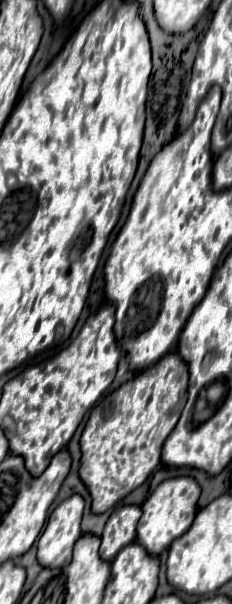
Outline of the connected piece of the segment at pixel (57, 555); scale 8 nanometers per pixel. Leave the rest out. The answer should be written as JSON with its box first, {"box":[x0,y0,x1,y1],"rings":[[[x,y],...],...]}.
{"box":[37,494,83,568],"rings":[[[71,494],[49,516],[45,530],[37,542],[37,560],[47,568],[61,568],[71,562],[71,550],[81,536],[83,498]]]}

